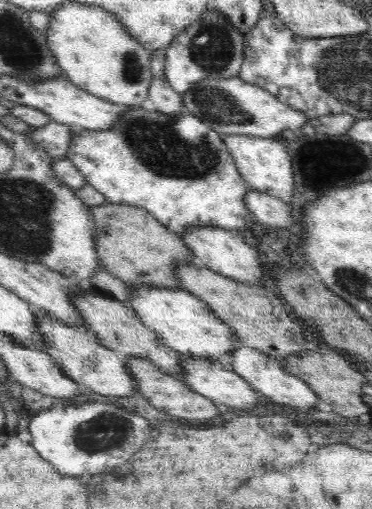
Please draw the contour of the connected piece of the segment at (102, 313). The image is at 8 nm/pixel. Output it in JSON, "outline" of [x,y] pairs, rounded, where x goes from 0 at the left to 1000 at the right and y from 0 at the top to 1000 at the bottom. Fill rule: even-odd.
{"outline":[[[247,572],[210,574],[194,587],[191,593],[204,599],[228,644],[247,650],[285,684],[320,692],[331,701],[376,701],[406,707],[438,733],[454,737],[478,741],[495,731],[500,697],[435,674],[425,654],[387,639],[371,619],[339,597],[306,591],[277,576]]]}

